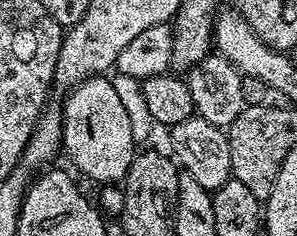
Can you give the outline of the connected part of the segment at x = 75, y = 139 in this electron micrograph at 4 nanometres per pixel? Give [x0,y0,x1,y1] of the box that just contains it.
[63,74,135,185]

